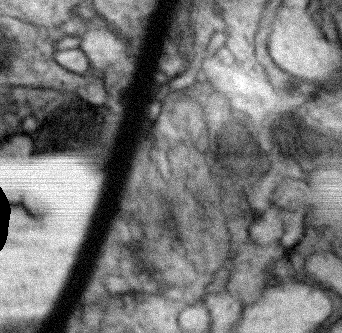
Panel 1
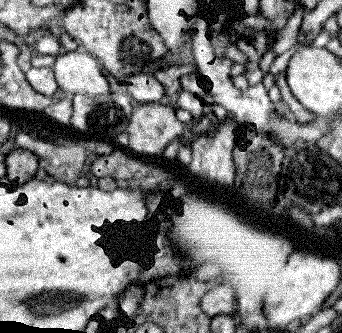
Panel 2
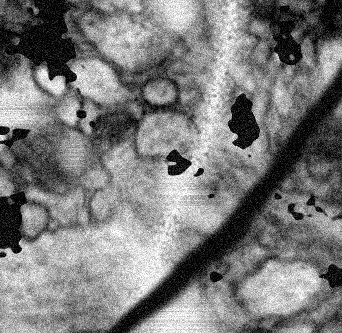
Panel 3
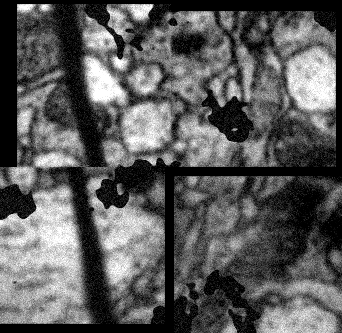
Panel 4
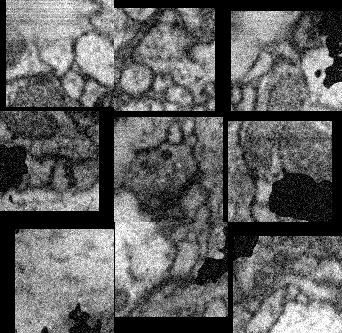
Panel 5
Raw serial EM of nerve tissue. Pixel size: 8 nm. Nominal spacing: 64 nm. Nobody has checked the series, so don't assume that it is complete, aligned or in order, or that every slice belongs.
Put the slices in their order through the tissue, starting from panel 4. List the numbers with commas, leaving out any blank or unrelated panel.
4, 5, 3, 2, 1

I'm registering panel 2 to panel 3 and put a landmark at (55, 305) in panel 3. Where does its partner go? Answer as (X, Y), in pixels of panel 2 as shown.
(49, 256)

